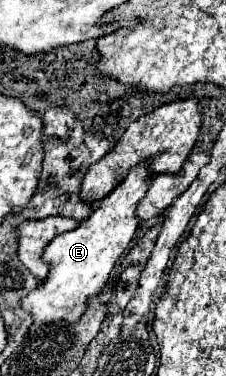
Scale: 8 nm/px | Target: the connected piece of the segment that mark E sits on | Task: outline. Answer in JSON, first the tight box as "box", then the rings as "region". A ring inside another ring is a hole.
{"box":[22,161,152,323],"region":[[[144,161],[130,169],[124,183],[120,183],[108,197],[104,197],[86,221],[82,221],[74,231],[58,235],[46,247],[44,261],[50,263],[48,279],[22,299],[22,307],[32,313],[34,321],[74,323],[82,317],[84,309],[88,307],[88,299],[104,289],[116,261],[130,247],[136,231],[140,229],[136,205],[140,199],[144,199],[150,183],[152,173],[148,173],[148,161]]]}

